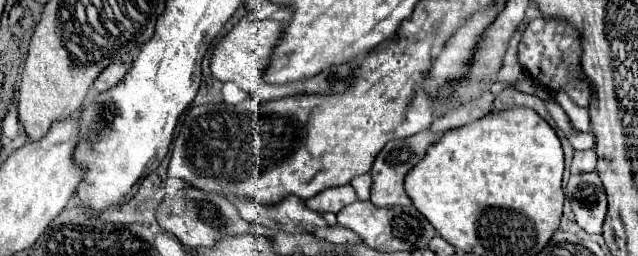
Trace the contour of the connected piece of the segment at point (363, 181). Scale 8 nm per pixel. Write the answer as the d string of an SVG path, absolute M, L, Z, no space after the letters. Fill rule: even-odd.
M368 174L352 178L350 184L352 184L352 188L356 190L358 200L368 200L368 198L370 198L370 176L368 176Z

